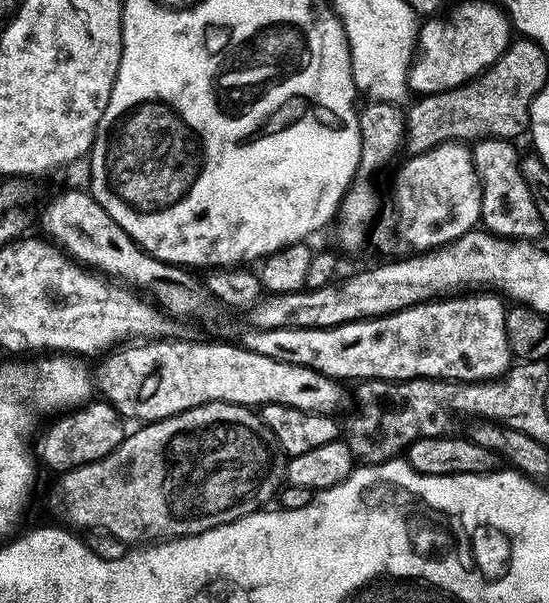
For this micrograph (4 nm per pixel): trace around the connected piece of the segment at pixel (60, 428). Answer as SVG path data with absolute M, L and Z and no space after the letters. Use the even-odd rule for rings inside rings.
M88 402L81 408L76 408L60 415L54 422L46 425L47 433L43 441L38 441L37 452L56 474L73 470L77 466L85 466L89 462L97 462L105 458L110 452L115 452L125 435L124 417L112 404L106 402ZM51 424L51 425L50 425ZM40 452L40 453L39 453Z

